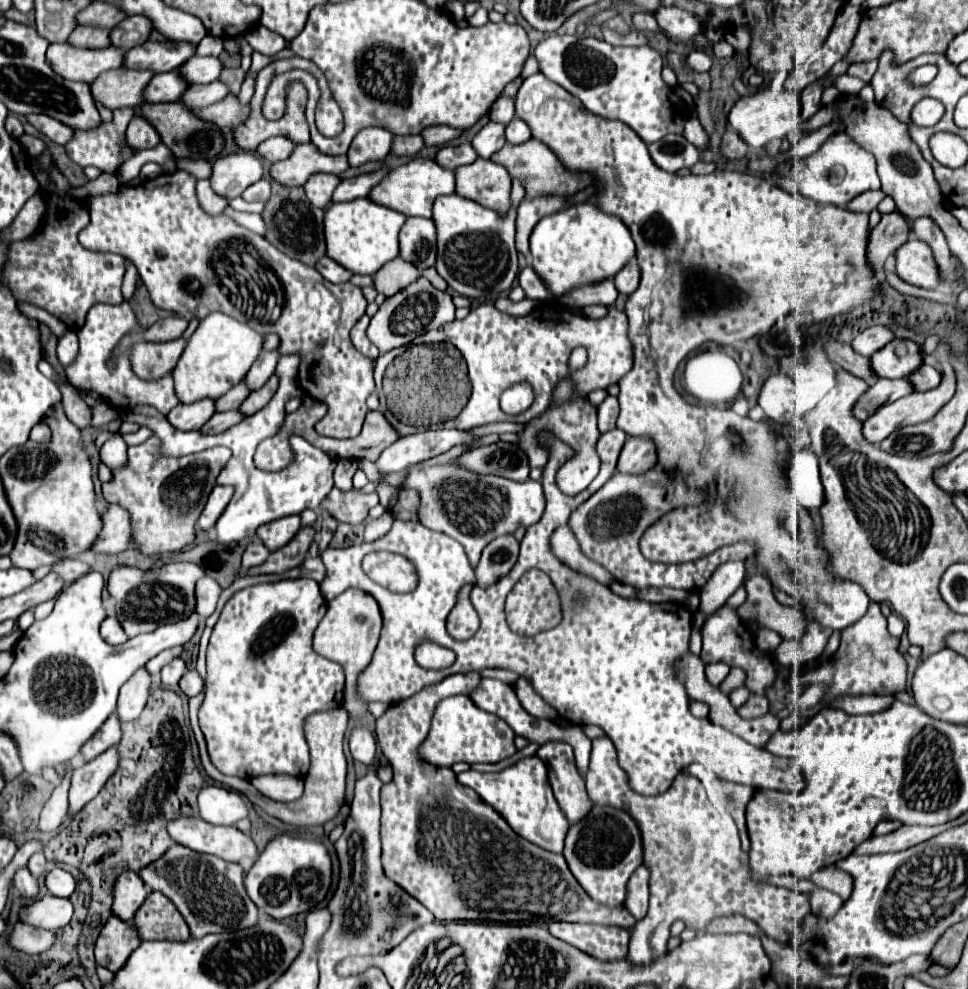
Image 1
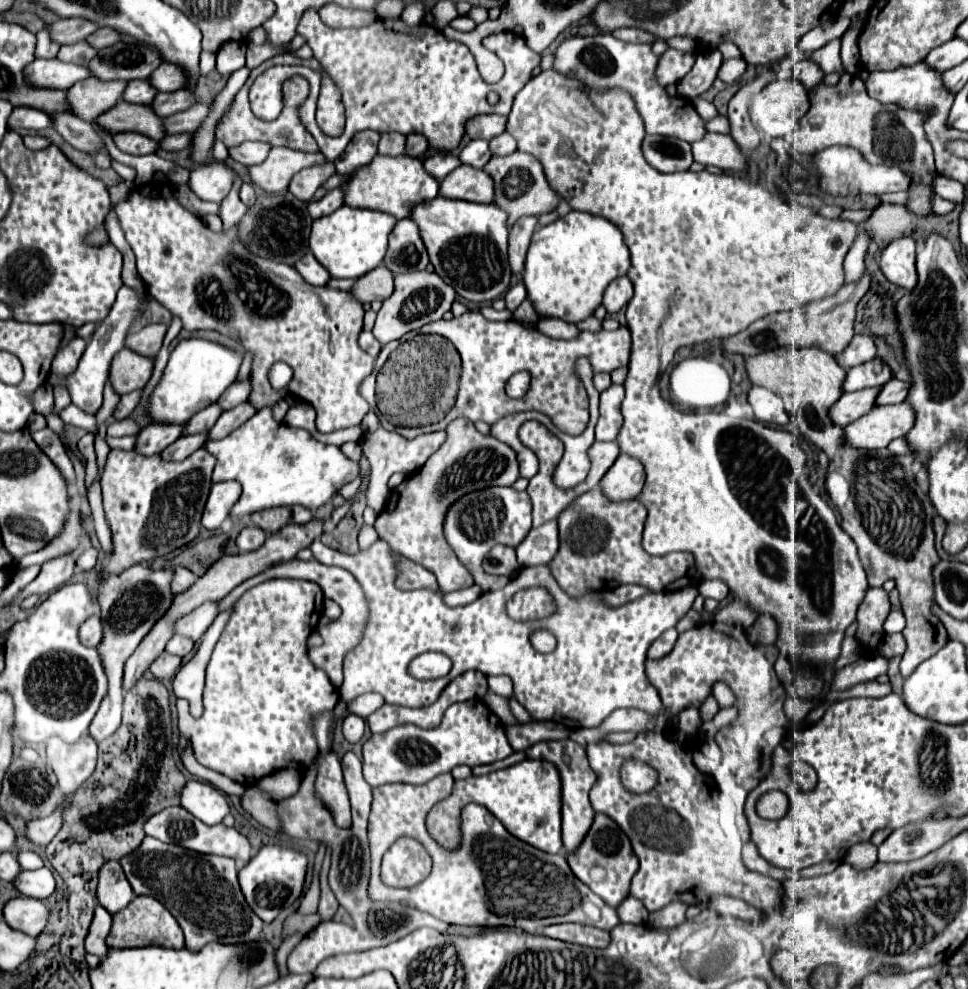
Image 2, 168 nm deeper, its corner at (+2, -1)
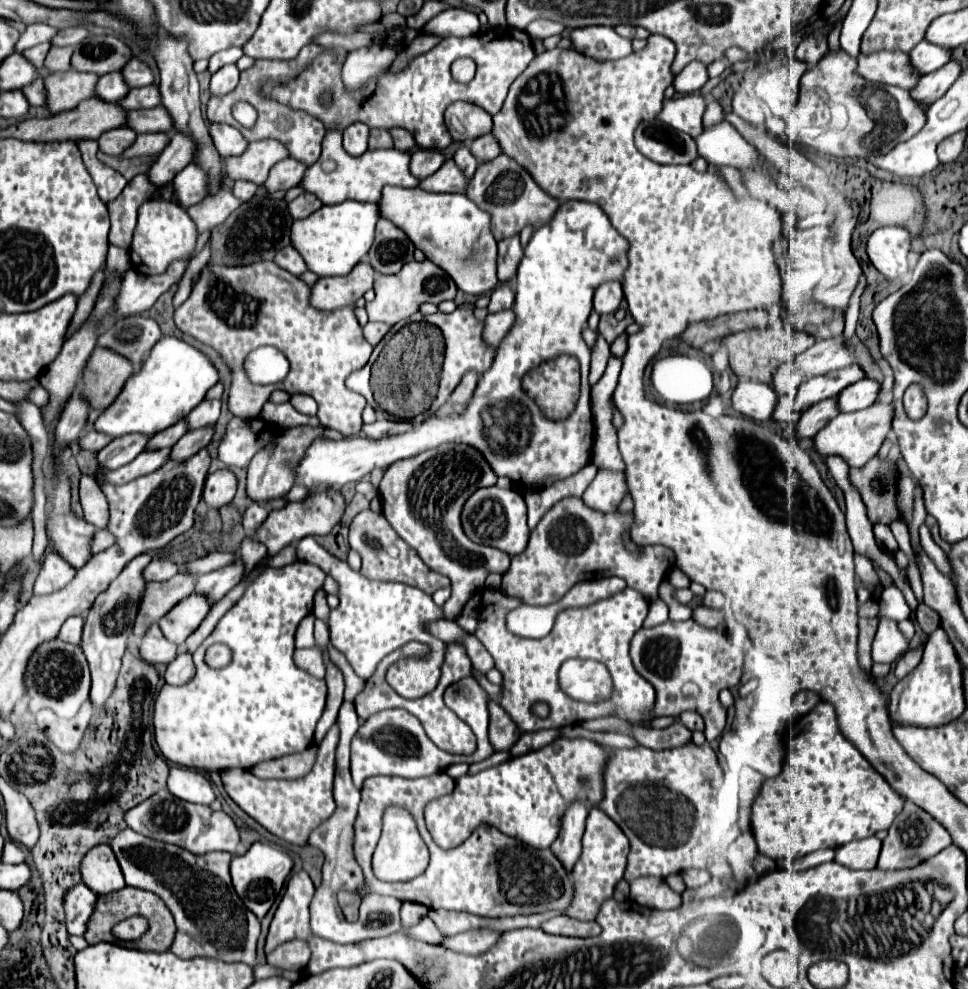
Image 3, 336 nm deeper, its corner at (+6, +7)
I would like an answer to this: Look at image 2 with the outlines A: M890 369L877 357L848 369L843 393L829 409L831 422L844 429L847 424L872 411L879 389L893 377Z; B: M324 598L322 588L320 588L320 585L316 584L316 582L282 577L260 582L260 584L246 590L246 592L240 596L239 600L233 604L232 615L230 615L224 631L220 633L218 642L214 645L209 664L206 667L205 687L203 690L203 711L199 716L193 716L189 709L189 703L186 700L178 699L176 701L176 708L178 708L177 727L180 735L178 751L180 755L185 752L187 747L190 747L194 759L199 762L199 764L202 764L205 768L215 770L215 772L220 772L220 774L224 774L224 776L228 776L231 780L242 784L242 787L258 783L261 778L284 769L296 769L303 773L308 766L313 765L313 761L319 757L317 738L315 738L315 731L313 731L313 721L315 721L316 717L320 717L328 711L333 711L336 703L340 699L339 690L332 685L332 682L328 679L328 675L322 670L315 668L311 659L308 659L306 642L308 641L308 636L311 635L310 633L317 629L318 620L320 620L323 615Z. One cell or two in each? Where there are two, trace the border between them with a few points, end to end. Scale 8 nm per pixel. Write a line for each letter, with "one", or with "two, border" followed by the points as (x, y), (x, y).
A: two, border (879, 388), (864, 387), (843, 393)
B: one

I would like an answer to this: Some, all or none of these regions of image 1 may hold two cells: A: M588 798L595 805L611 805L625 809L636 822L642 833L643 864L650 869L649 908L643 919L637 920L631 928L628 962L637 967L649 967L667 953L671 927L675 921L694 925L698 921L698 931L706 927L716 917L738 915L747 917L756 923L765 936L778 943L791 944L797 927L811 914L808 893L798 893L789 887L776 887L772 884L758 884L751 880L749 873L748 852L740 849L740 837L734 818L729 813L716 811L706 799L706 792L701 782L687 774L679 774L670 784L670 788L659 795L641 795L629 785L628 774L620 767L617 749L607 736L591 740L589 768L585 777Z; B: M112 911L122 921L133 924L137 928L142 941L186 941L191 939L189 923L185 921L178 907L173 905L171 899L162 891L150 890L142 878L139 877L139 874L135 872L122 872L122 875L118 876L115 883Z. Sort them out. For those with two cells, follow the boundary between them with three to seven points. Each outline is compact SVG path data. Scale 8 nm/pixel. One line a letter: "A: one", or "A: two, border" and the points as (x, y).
A: one
B: two, border (151, 890), (135, 913), (133, 923)

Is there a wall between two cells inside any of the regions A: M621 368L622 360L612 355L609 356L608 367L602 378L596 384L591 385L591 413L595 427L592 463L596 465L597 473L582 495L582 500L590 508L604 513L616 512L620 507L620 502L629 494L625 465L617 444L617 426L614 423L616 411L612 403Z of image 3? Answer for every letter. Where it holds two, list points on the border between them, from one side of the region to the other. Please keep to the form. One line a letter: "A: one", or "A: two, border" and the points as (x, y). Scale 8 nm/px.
A: two, border (597, 469), (605, 467), (624, 471)

